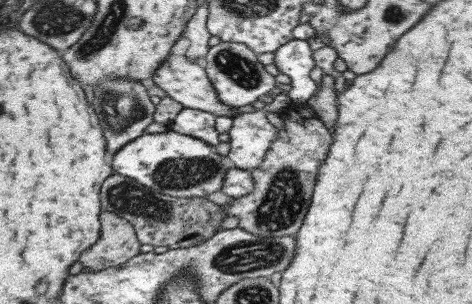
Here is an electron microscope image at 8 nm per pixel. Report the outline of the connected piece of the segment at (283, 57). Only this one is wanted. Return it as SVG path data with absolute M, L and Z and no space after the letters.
M293 39L273 52L273 64L291 80L288 97L293 103L304 104L315 92L315 83L309 78L314 66L312 50L306 40Z

